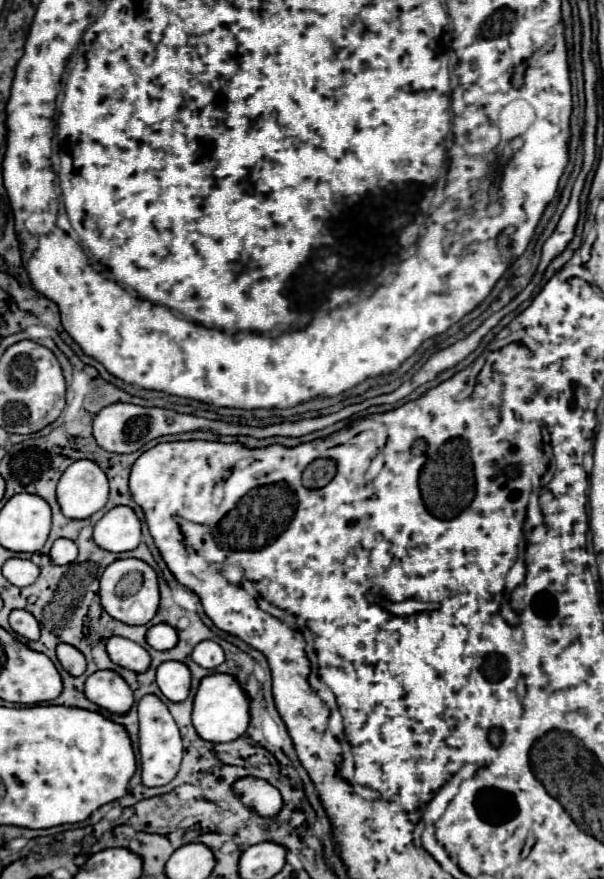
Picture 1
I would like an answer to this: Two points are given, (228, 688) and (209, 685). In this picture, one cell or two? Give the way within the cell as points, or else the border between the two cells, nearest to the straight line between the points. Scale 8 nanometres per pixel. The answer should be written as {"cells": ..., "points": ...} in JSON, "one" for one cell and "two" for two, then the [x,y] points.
{"cells":"one","points":[[219,683]]}

